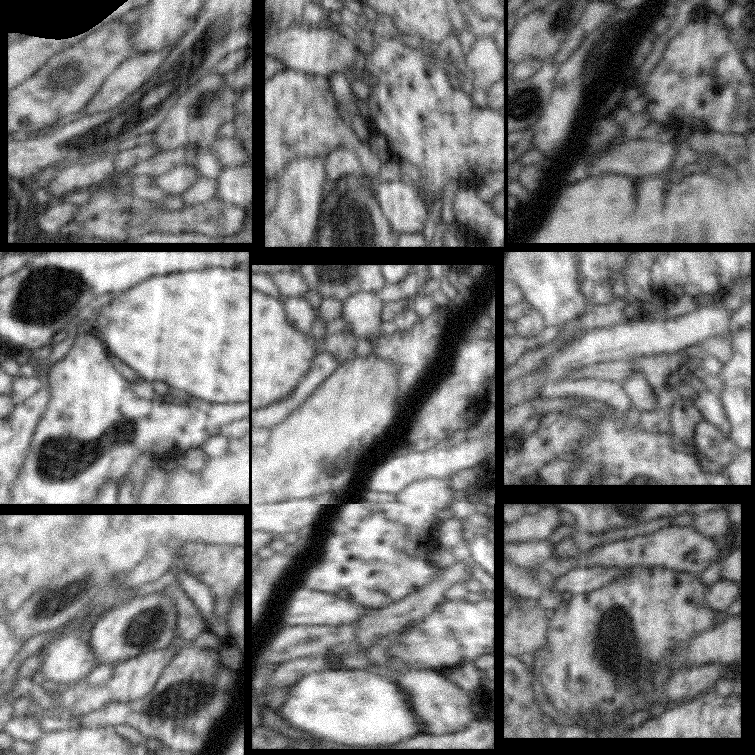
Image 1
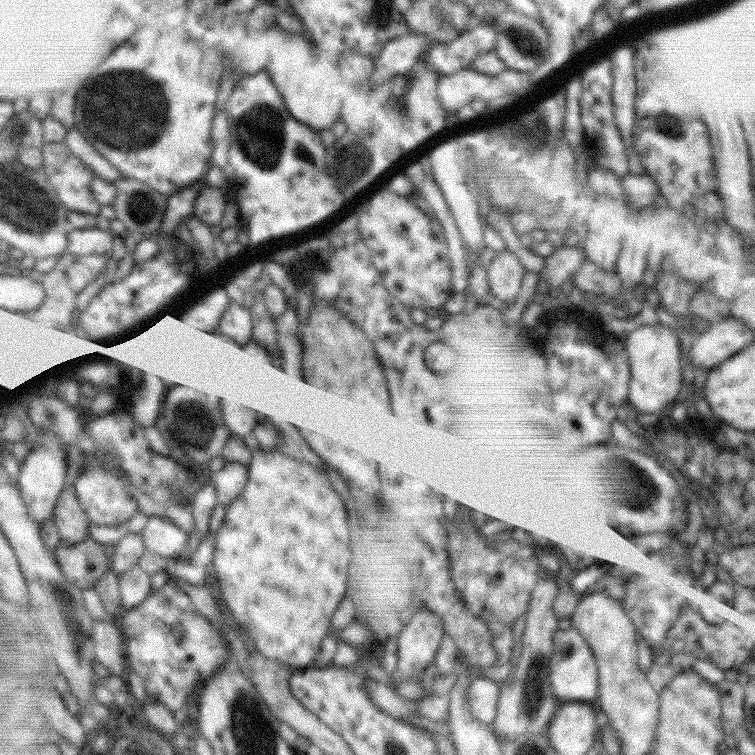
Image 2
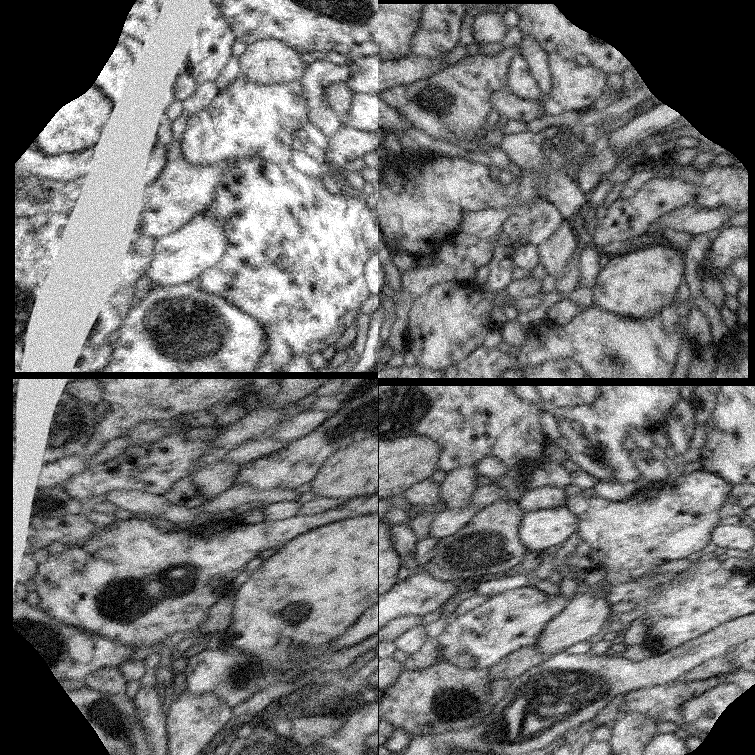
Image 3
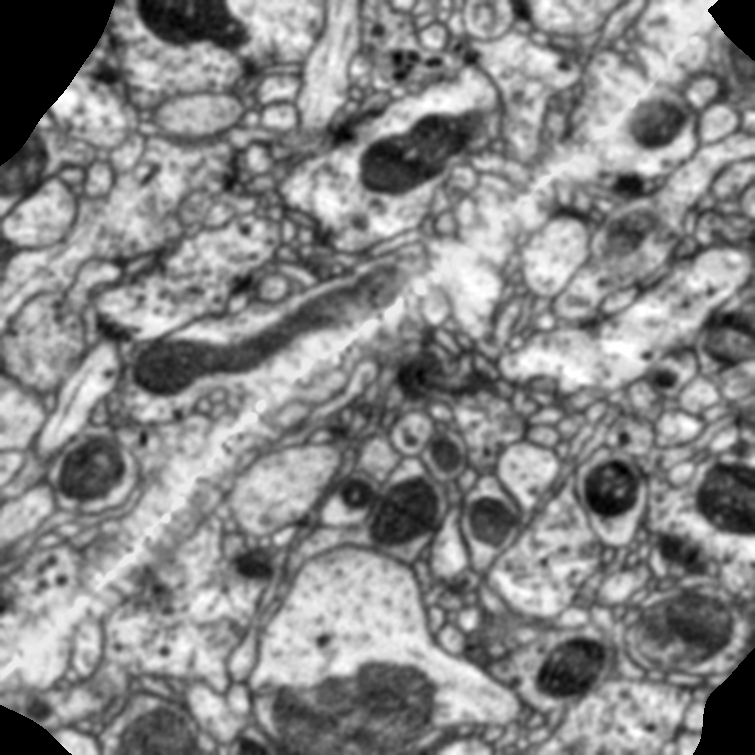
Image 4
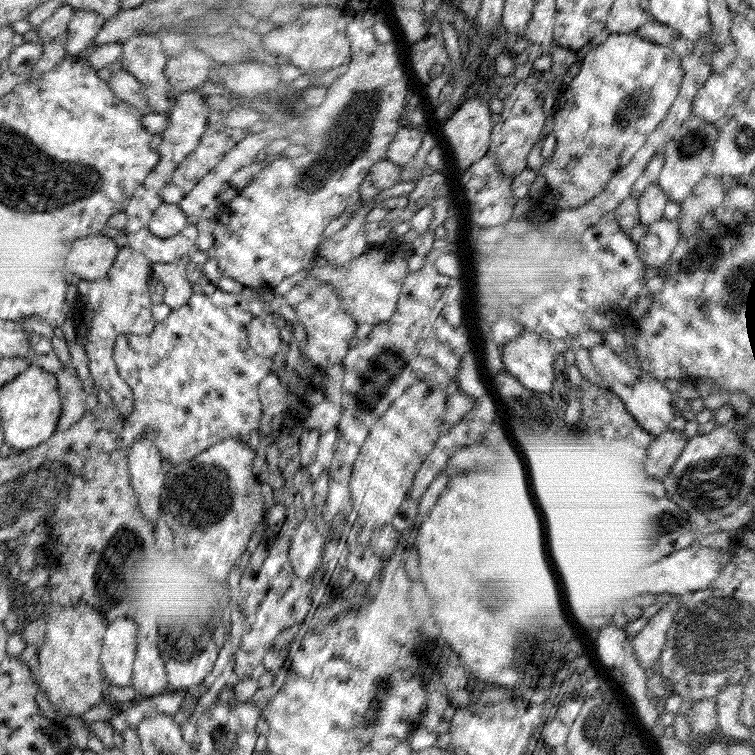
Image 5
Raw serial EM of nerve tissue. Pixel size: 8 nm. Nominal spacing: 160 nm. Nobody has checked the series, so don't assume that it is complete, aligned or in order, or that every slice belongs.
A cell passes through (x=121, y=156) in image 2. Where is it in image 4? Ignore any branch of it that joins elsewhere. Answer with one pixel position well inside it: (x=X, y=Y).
(x=611, y=355)

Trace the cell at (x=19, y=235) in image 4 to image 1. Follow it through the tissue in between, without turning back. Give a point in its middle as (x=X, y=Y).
(x=349, y=710)

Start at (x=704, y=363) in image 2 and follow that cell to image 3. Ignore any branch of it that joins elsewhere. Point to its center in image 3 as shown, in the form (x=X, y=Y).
(x=113, y=69)

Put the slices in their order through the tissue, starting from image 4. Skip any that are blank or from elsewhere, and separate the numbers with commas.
4, 5, 3, 1, 2

